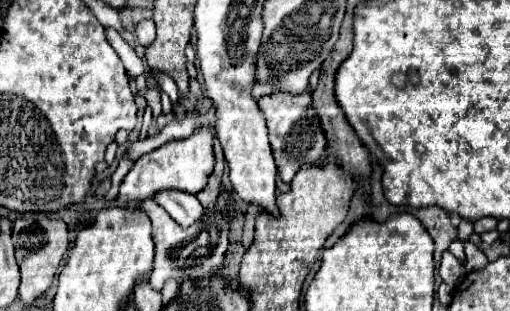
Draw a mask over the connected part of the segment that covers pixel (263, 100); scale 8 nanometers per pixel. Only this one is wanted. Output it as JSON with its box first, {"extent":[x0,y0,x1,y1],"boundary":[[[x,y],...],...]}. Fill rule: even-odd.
{"extent":[258,89,328,183],"boundary":[[[308,89],[300,95],[292,95],[292,93],[264,95],[258,99],[258,105],[268,121],[270,145],[272,145],[274,161],[278,167],[278,175],[286,183],[290,183],[292,177],[298,173],[300,165],[310,163],[310,161],[318,161],[328,147],[328,139],[326,139],[324,129],[320,125],[320,117],[312,111],[312,91]]]}

